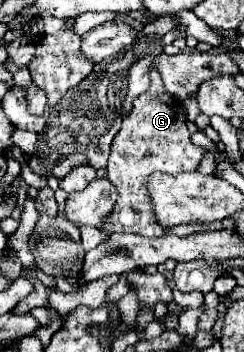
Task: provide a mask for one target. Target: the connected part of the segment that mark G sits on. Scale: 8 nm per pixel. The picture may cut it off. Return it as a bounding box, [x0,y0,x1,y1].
[105,72,201,236]

